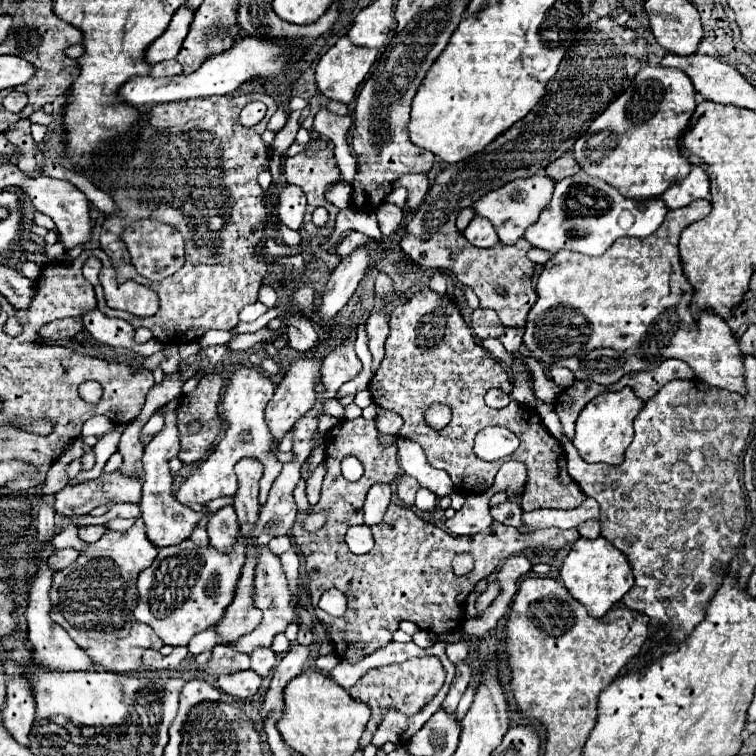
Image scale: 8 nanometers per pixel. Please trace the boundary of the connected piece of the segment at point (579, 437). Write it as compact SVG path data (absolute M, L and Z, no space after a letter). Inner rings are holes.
M624 387L614 393L602 393L586 409L582 409L578 421L576 421L576 435L574 435L574 447L588 463L608 463L608 465L620 465L624 461L624 451L632 443L634 429L632 423L642 409L644 401L634 395L630 387Z

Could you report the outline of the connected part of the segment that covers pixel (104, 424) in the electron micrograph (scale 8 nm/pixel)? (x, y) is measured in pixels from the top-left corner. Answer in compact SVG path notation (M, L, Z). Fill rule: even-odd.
M92 417L84 423L84 429L82 429L82 437L88 437L88 435L96 435L96 437L102 437L104 433L112 431L114 429L114 423L108 419L108 417Z

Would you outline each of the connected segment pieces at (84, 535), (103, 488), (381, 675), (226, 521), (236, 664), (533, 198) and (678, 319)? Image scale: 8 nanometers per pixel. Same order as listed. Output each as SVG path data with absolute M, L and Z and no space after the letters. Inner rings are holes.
M92 525L92 527L80 527L78 535L80 535L82 541L94 543L94 541L98 541L98 539L104 535L104 531L106 531L106 527L102 527L102 525Z
M114 471L110 475L102 473L98 479L66 485L56 493L54 507L62 515L86 515L94 507L104 503L138 503L142 493L142 479Z
M422 657L422 659L410 659L406 663L400 665L388 665L388 667L378 667L378 669L370 669L352 689L350 695L354 699L360 699L364 703L368 703L368 707L372 709L372 717L364 735L360 739L360 745L368 745L372 735L376 733L376 725L378 721L382 721L382 707L386 705L394 705L396 709L402 709L402 713L416 713L418 709L422 709L422 705L426 705L426 701L430 701L430 697L434 697L434 693L438 693L438 689L442 687L446 679L446 671L440 663L438 657Z
M222 507L210 517L208 537L214 549L232 551L238 541L238 533L240 533L240 525L236 521L236 513L232 507Z
M218 643L214 649L212 649L212 659L208 665L202 665L198 669L206 671L208 675L216 677L216 675L222 675L222 673L234 673L234 671L242 671L242 669L248 669L250 667L250 657L246 653L240 653L236 651L234 645L226 643Z
M546 175L516 179L516 181L510 181L508 185L500 187L500 189L494 189L494 191L486 193L482 199L478 199L472 205L472 209L474 209L476 215L492 221L492 225L494 225L498 237L500 237L500 243L514 245L524 235L526 227L530 227L538 219L542 207L548 205L548 201L552 197L552 191L554 191L554 181L550 181L550 177L546 177Z
M698 199L692 201L688 207L668 211L664 223L656 233L644 239L618 239L600 257L588 257L572 251L558 251L556 255L552 255L552 259L548 259L538 277L538 301L530 309L524 327L524 345L528 347L528 351L546 367L566 367L574 373L576 379L594 381L600 385L612 385L622 375L654 369L664 359L674 357L686 361L694 371L696 379L712 387L738 391L744 395L744 359L738 353L738 339L734 339L728 323L714 311L702 311L698 319L692 317L690 299L694 297L694 289L684 275L678 251L680 233L690 223L706 217L710 209L710 201Z

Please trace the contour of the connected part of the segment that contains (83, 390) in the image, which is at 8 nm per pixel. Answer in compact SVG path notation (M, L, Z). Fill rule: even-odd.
M84 381L80 387L78 387L82 399L86 401L98 401L102 397L102 387L96 383L96 381Z

